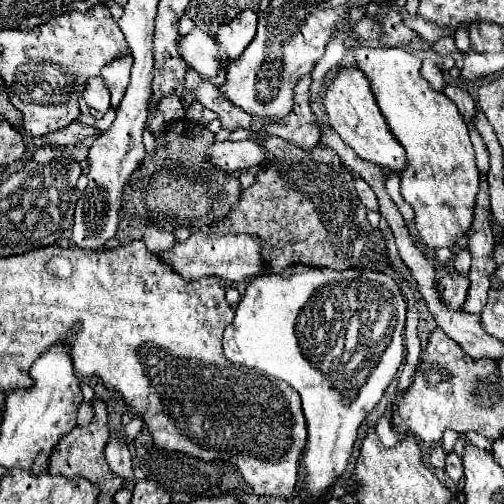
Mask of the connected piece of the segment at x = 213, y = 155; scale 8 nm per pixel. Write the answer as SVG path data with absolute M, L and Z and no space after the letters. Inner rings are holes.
M240 140L240 142L214 142L208 152L212 164L226 172L248 170L268 162L266 148L258 140Z

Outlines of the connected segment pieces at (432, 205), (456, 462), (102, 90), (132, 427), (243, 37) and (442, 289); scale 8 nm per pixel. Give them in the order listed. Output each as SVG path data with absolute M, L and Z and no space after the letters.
M364 16L360 22L348 28L348 34L356 36L356 46L362 48L358 50L356 64L362 72L368 74L370 84L376 92L376 100L382 108L382 114L386 116L392 132L406 150L408 166L400 174L400 192L402 198L414 210L414 222L422 242L430 248L458 248L458 238L466 236L474 222L474 206L476 206L478 178L480 178L466 122L462 120L454 104L442 92L432 90L432 86L420 76L422 62L414 54L410 54L404 48L392 48L392 46L388 48L378 42L380 26L376 20Z
M454 452L448 454L448 458L446 458L446 472L448 472L448 476L454 482L462 480L462 460L460 460L458 454L454 454Z
M92 78L86 82L86 90L84 90L84 100L90 108L98 110L98 112L106 112L110 108L110 90L108 86L102 82L102 78Z
M132 418L126 426L124 426L124 438L126 438L126 442L132 442L134 438L136 438L136 434L140 432L140 428L142 428L142 418Z
M244 10L232 22L222 26L216 32L214 40L228 54L228 58L234 60L246 50L246 44L250 44L250 38L254 38L254 32L256 32L256 12Z
M456 272L442 276L440 282L438 282L440 302L446 304L446 308L450 308L450 310L462 308L462 304L464 304L464 300L466 300L468 286L470 286L470 280L468 280L466 276L456 274Z

